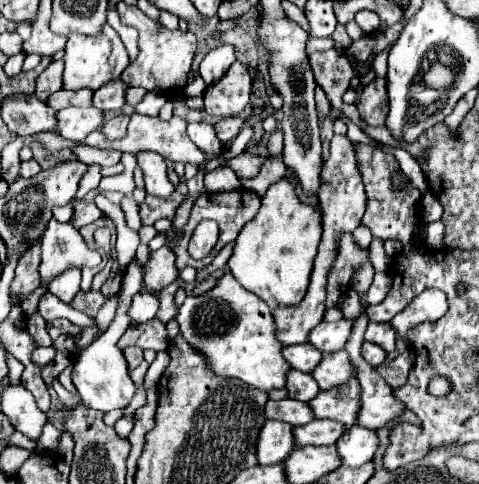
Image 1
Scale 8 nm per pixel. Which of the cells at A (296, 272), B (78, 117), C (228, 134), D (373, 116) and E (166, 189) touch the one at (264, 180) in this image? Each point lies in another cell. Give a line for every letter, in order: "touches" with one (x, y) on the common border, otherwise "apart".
A: touches (271, 185)
B: apart
C: apart
D: apart
E: apart

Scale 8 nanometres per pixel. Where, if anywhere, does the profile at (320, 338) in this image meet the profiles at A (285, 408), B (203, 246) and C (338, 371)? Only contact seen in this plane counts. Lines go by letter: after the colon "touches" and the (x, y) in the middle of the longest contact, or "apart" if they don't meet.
A: apart
B: apart
C: touches (333, 351)

